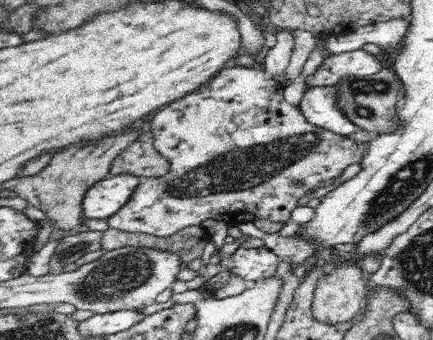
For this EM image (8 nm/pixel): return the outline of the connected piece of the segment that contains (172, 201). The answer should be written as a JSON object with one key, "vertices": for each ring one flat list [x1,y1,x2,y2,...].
{"vertices":[[261,64,256,66,236,66,230,65,220,70,215,77,207,84,199,87,196,91,186,95,182,99,177,99,175,102,169,103,167,106,160,108,156,115,150,121,150,131,152,134,152,143,158,153,169,162,169,173,163,177,141,179,141,183,136,187,134,194,112,217,108,217,107,223,109,228,122,230,126,232,150,233,150,235,158,235,158,237,168,237,178,233,180,229,192,227,192,225,202,226,206,219,216,219,222,221,229,227,236,227,240,223,247,221,256,222,257,220,266,220,272,223,286,223,292,221,291,213,298,207,298,199,301,199,309,190,318,188,318,183,334,179,334,177,342,176,345,169,354,163,361,164,364,155,368,152,368,144,356,143,351,135,340,135,335,131,320,128,313,123,310,123,305,115,299,110,299,107,294,107,288,103,283,97,283,87,280,83,269,77,263,71]]}

